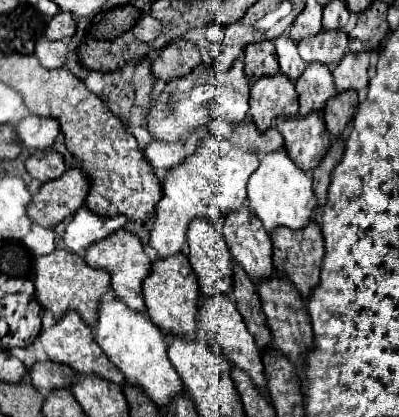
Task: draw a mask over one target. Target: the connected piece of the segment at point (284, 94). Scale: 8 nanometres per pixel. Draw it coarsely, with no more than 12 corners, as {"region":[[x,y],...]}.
{"region":[[283,73],[251,87],[253,123],[265,131],[279,115],[297,115],[295,83]]}

